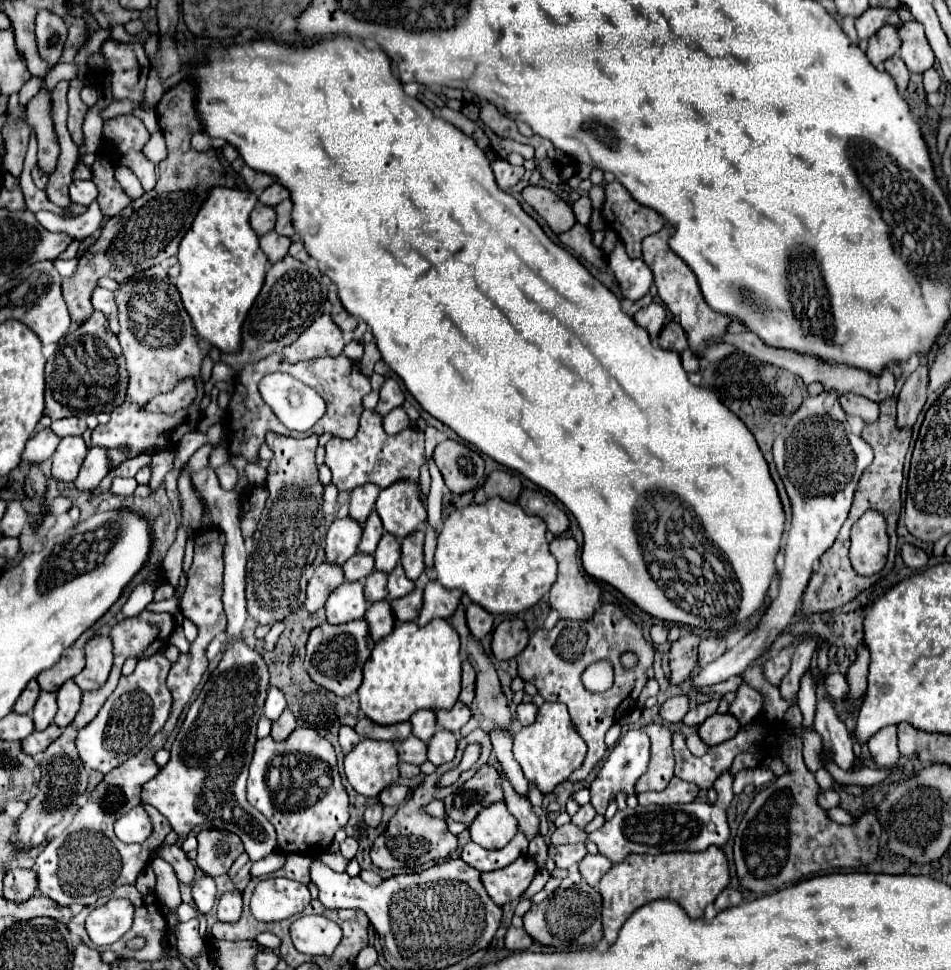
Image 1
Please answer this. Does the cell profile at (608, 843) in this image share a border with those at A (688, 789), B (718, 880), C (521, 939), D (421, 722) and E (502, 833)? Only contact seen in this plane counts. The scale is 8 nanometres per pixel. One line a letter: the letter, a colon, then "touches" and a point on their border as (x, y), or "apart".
A: touches (658, 804)
B: touches (667, 852)
C: apart
D: apart
E: apart

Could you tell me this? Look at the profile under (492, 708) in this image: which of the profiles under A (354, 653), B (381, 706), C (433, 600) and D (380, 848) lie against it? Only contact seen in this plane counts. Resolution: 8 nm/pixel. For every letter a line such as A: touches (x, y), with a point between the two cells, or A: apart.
A: apart
B: touches (458, 635)
C: touches (455, 610)
D: touches (476, 728)

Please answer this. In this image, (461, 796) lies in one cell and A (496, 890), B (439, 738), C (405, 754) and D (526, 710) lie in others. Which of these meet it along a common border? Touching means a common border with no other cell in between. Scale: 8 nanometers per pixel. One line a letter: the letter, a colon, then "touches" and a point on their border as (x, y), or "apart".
A: apart
B: apart
C: apart
D: apart

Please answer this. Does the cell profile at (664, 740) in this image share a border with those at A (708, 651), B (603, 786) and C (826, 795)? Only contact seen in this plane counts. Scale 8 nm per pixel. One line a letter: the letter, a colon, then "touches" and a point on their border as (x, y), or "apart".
A: apart
B: touches (648, 760)
C: apart

